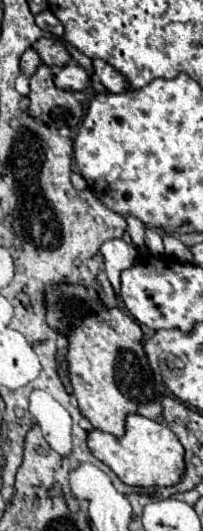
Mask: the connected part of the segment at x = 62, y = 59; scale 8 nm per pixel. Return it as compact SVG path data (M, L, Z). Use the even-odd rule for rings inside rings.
M42 37L34 43L34 51L38 51L42 63L48 65L48 67L62 67L62 65L72 61L72 57L68 55L64 43L60 43L58 39Z

